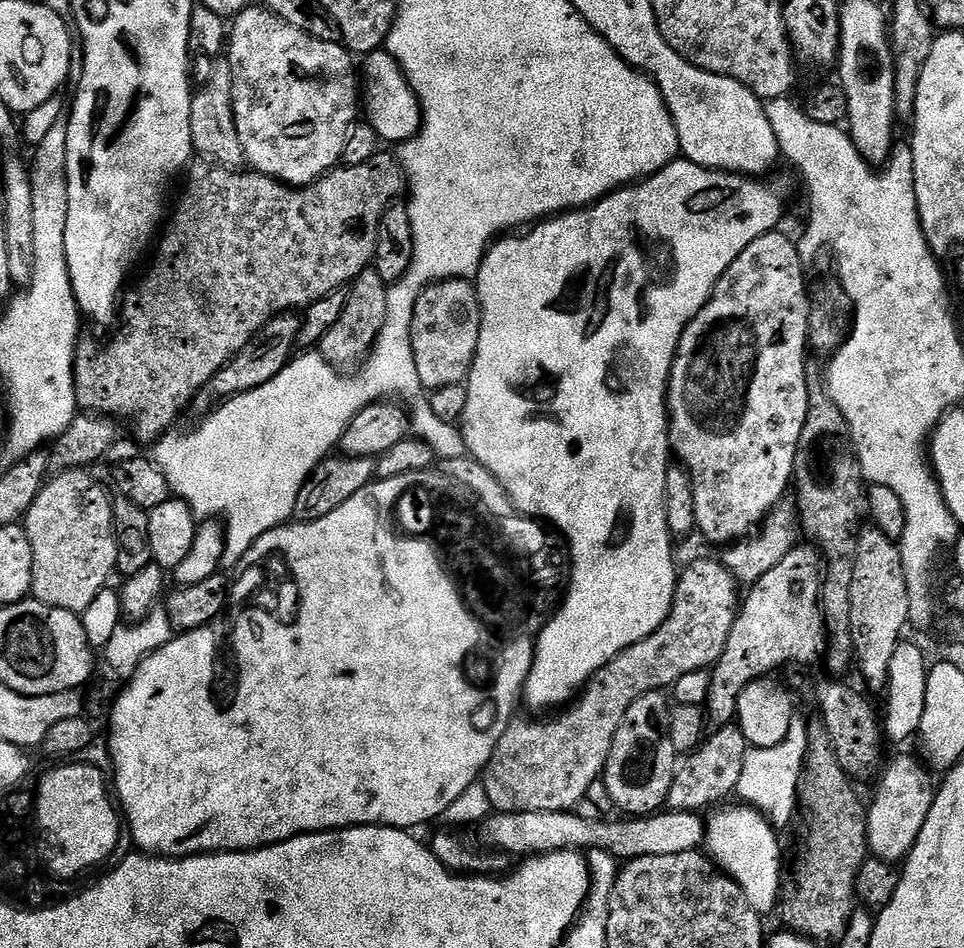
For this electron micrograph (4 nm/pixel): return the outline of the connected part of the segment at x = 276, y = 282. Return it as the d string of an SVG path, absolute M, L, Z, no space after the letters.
M387 150L377 152L370 162L362 162L358 166L349 168L337 166L326 175L321 176L314 184L306 184L303 188L293 188L290 184L282 184L273 176L263 176L255 170L233 170L223 166L204 166L208 168L191 169L192 177L184 188L184 197L176 208L176 213L167 221L162 235L159 237L160 253L156 256L156 268L148 272L148 277L137 286L136 292L129 291L123 297L123 307L128 307L128 325L117 334L116 340L109 342L105 348L91 348L90 345L81 343L76 358L76 402L81 409L92 414L99 414L109 418L121 418L132 420L136 427L136 436L140 440L155 442L165 435L173 427L172 424L180 416L184 407L193 403L197 392L203 389L204 385L211 382L216 371L237 352L242 350L254 338L254 334L273 316L281 312L301 310L307 304L320 300L323 296L331 294L335 288L351 285L356 276L364 268L369 267L376 258L376 243L380 237L380 219L384 212L393 202L401 199L406 188L406 177L404 167L400 165L399 159L392 156Z

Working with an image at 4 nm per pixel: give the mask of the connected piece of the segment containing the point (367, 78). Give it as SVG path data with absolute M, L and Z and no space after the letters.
M387 50L370 52L363 57L362 64L362 112L366 122L374 126L381 141L388 140L393 146L399 146L405 140L411 140L420 132L422 117L420 114L420 99L410 82L400 69L399 62Z

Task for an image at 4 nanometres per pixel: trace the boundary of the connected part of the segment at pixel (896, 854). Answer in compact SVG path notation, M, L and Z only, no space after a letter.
M912 754L898 756L885 765L874 800L867 809L868 849L877 859L899 863L916 844L935 800L936 786L929 775L929 769Z

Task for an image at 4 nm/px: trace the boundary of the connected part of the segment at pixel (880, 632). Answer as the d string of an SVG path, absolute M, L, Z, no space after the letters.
M865 531L858 542L854 582L850 586L850 626L854 660L868 683L867 691L883 693L888 687L890 658L894 658L894 650L902 642L904 627L910 624L910 594L899 543L884 532L871 531Z

